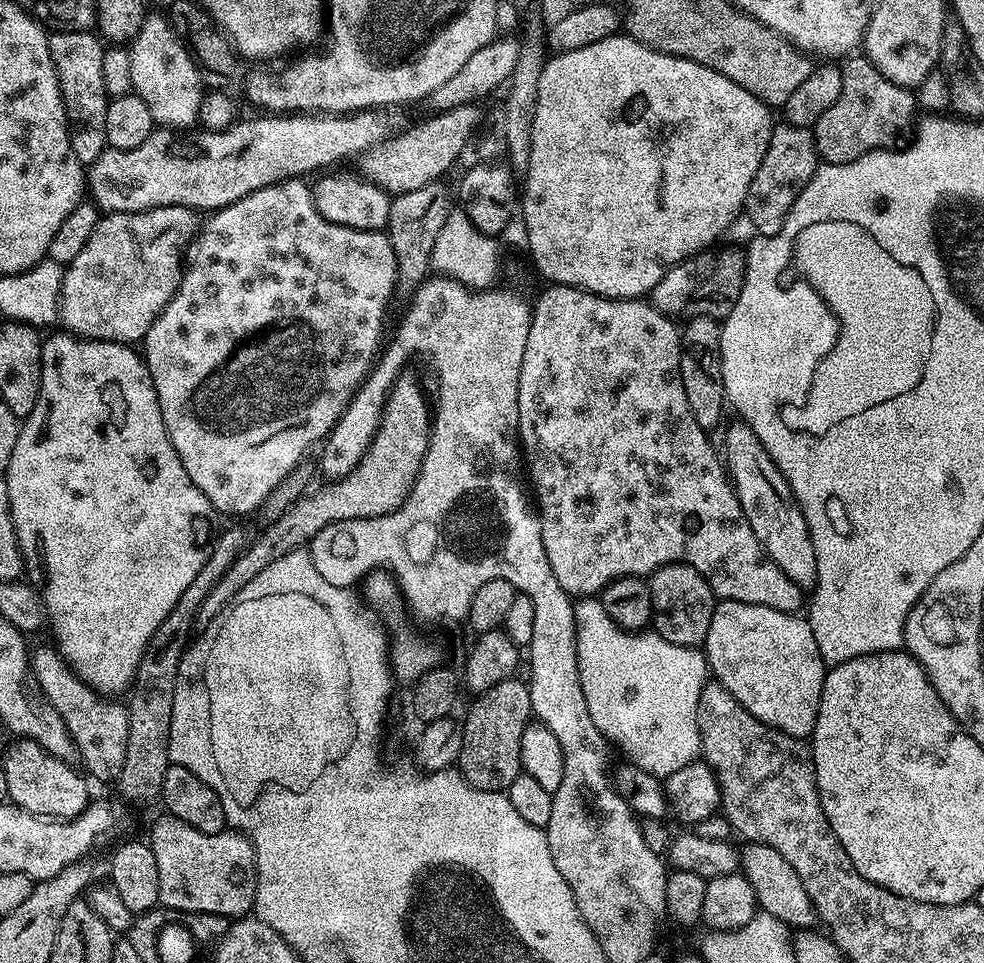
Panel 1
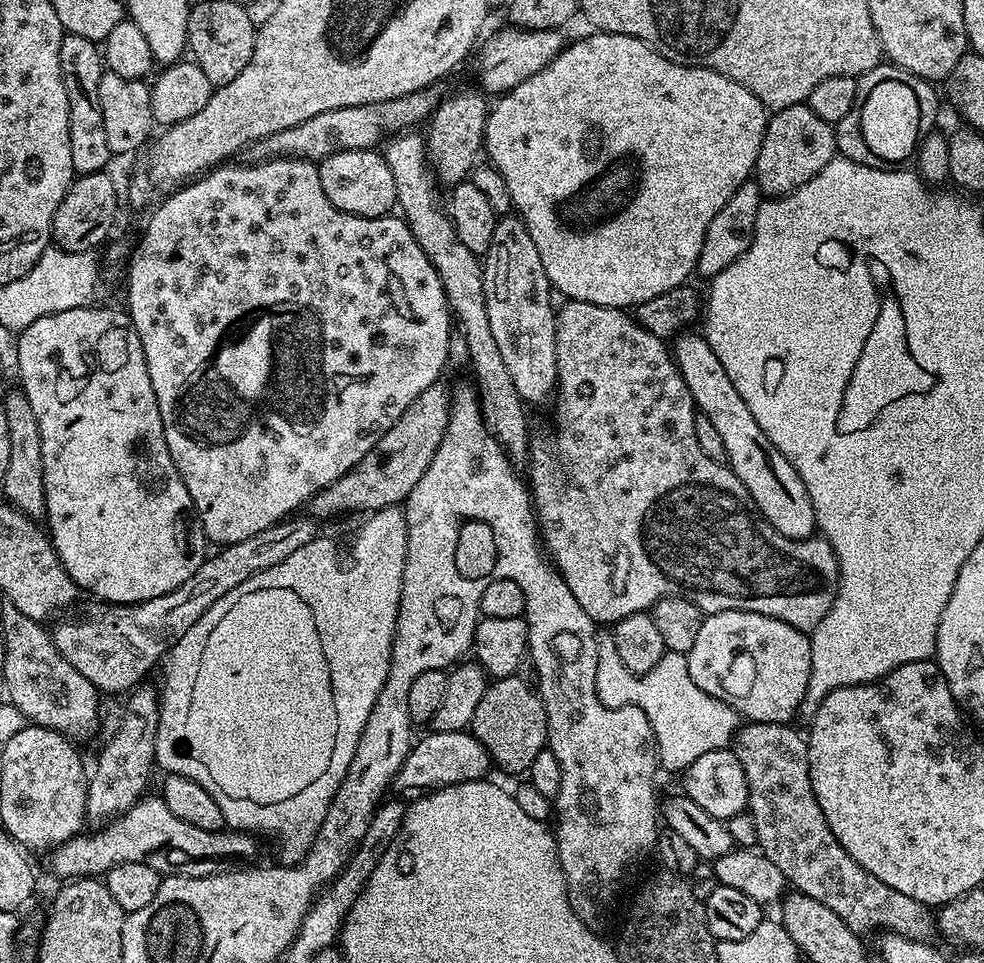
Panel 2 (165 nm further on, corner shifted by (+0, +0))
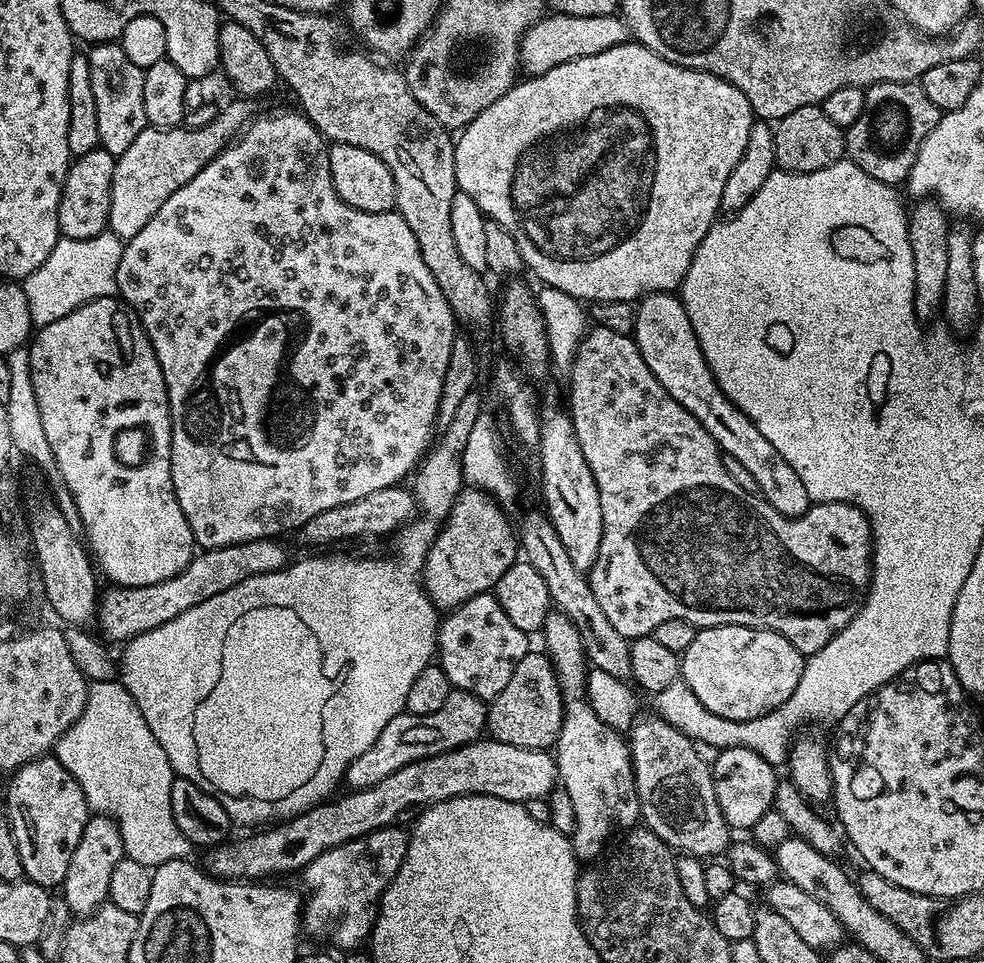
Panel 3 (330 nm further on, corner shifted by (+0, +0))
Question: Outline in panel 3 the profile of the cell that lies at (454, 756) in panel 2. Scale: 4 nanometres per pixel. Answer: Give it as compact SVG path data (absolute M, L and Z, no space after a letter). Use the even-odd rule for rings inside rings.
M481 738L473 744L458 746L454 750L443 752L437 756L422 758L418 762L410 762L406 766L402 766L402 770L394 770L394 774L382 778L382 782L378 782L374 786L345 791L345 796L337 795L335 798L321 802L316 807L309 808L306 812L300 812L283 822L276 822L263 830L253 831L256 832L253 836L244 836L241 840L234 841L235 839L233 839L231 842L209 847L205 851L208 853L204 856L205 865L203 864L203 867L208 875L229 882L260 882L265 878L272 878L268 876L280 876L283 872L299 873L326 850L339 848L341 844L357 840L359 836L377 832L380 828L407 825L409 822L415 821L416 817L430 806L443 800L449 800L455 796L493 796L523 805L527 800L551 796L552 790L557 787L557 784L556 758L551 751L510 746L506 742Z

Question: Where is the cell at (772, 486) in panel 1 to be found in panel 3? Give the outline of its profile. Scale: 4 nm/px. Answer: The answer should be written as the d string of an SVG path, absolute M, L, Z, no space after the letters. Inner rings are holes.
M652 292L643 297L635 305L636 324L632 328L632 336L635 339L638 350L642 358L646 358L646 366L650 366L650 374L662 382L662 386L714 438L714 442L720 447L724 456L733 456L754 474L754 479L758 481L760 487L759 495L774 510L778 510L784 516L804 516L808 513L810 501L806 494L806 486L802 486L802 481L794 470L790 470L790 462L766 442L762 430L746 418L738 406L718 386L706 358L702 354L702 346L690 326L690 314L686 314L684 301L679 295L670 292Z

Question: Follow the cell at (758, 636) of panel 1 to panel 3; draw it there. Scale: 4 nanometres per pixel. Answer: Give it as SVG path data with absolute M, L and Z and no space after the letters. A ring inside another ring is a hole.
M727 624L697 631L694 642L690 642L690 646L680 656L680 674L684 684L694 690L694 698L698 698L706 710L722 714L722 718L749 720L770 714L770 710L782 706L782 702L794 694L798 678L802 678L804 662L805 657L780 632Z

